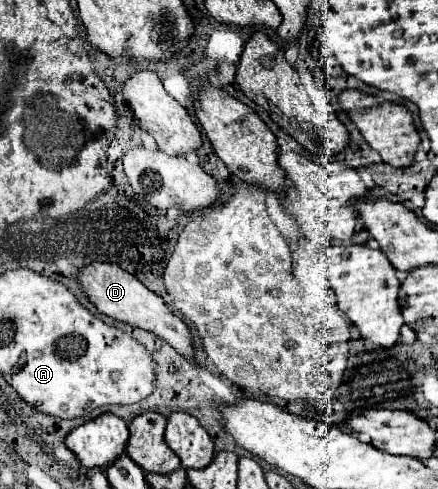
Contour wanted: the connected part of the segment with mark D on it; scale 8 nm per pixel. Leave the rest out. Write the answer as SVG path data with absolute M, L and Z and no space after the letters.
M92 263L92 265L88 265L88 267L84 267L80 271L78 281L82 283L82 289L86 291L90 301L98 307L98 311L102 311L104 315L108 315L112 319L130 323L134 327L142 327L146 331L152 331L154 335L166 339L178 353L182 353L184 357L190 357L192 361L196 361L192 333L190 333L188 325L184 323L184 319L180 315L176 315L164 303L164 299L160 295L156 295L148 287L144 287L134 275L130 275L128 271L120 269L118 265Z

